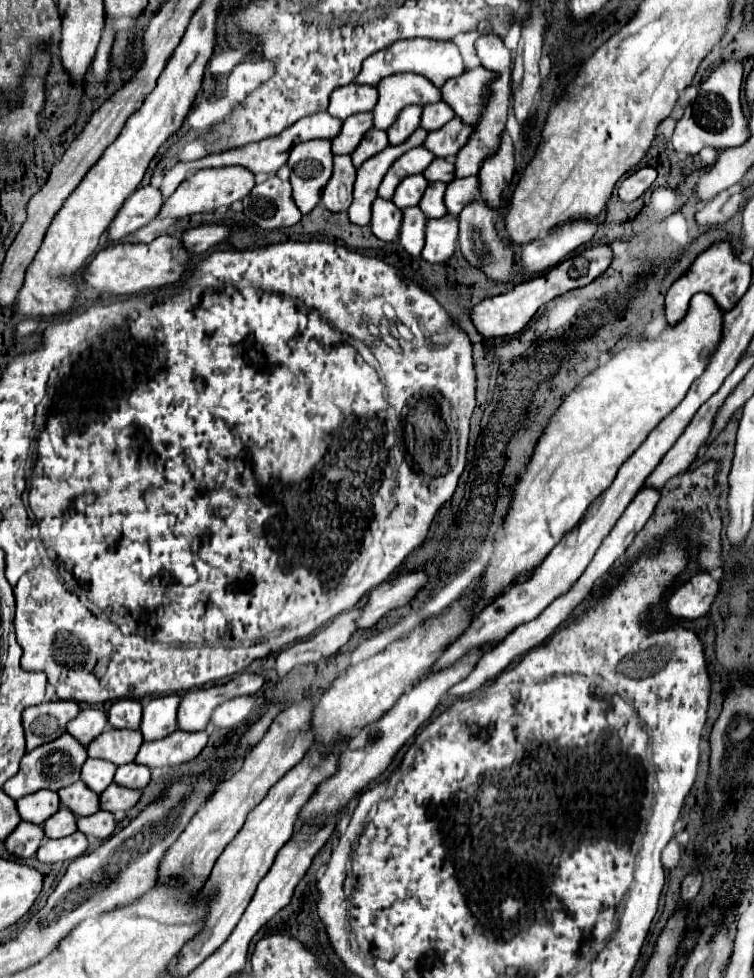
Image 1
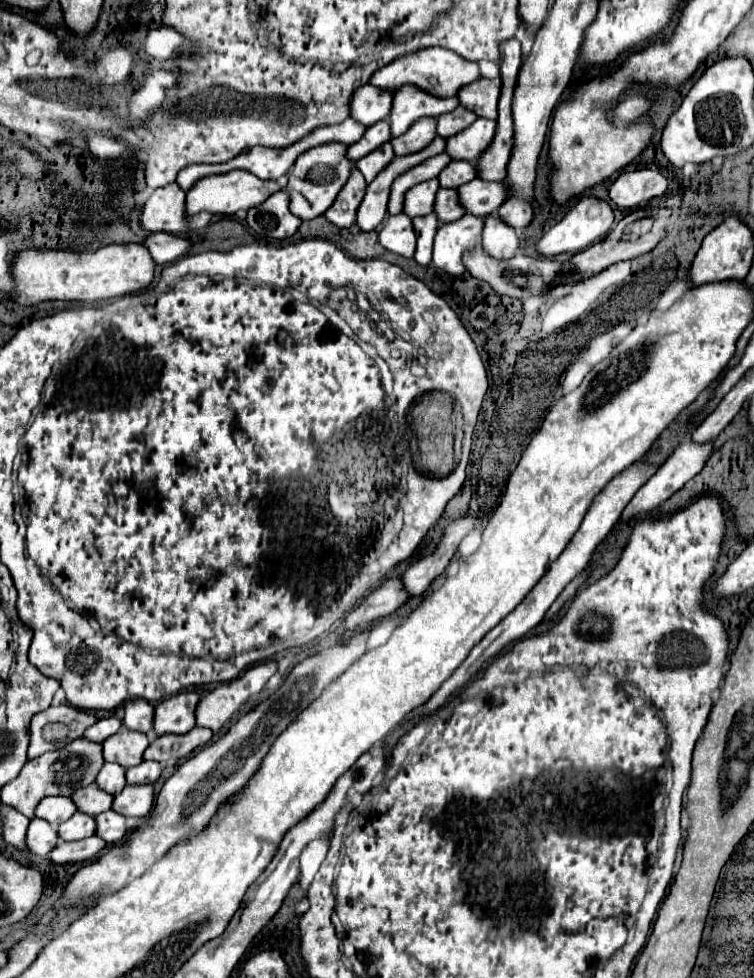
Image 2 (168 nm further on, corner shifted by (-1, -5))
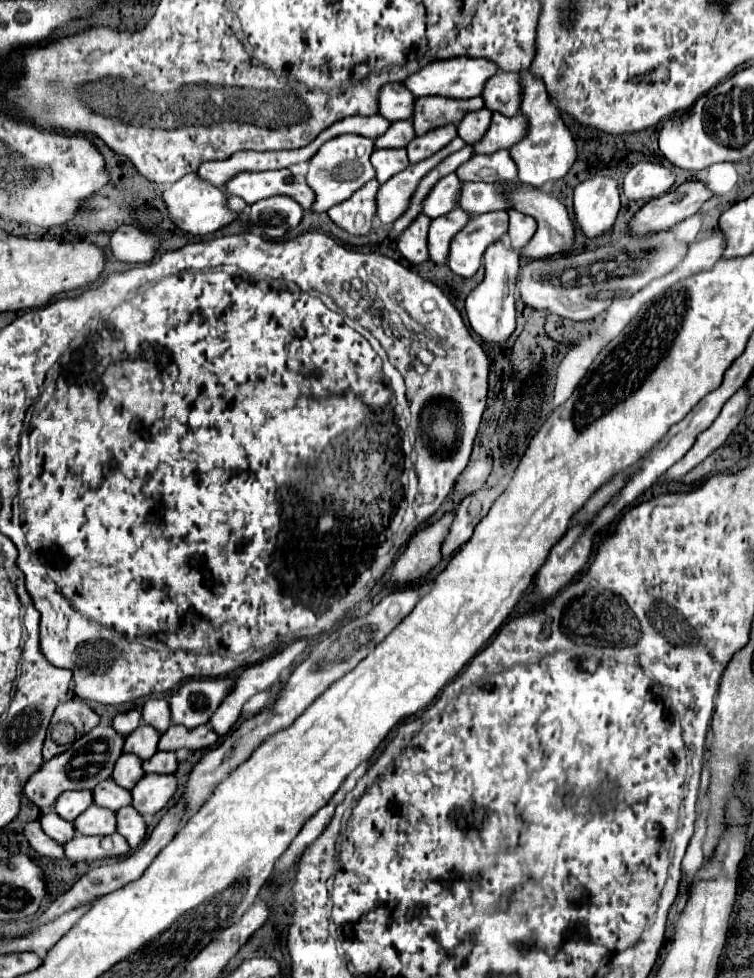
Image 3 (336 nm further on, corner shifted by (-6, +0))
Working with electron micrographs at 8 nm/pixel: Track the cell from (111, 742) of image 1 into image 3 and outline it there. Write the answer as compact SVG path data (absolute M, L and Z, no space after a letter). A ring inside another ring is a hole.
M140 723L124 741L124 753L136 753L140 759L150 759L156 753L158 745L158 731L152 725Z

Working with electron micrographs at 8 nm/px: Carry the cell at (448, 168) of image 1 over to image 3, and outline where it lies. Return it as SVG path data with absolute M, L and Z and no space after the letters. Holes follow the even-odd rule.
M508 151L492 153L492 155L474 155L460 169L456 169L460 181L514 181L516 165Z

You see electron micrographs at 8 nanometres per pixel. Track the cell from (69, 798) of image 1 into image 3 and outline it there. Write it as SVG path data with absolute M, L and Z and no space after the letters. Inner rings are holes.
M112 779L100 781L100 785L96 785L96 789L92 789L92 795L94 795L96 805L112 809L112 811L118 811L120 807L126 807L126 805L132 803L130 791L122 789Z

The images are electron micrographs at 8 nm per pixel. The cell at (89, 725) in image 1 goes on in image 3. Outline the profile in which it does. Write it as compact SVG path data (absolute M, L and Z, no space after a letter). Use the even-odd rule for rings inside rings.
M132 709L132 711L126 711L126 713L118 713L114 719L112 719L112 727L122 735L126 737L128 733L132 733L138 725L140 725L140 711L138 709Z

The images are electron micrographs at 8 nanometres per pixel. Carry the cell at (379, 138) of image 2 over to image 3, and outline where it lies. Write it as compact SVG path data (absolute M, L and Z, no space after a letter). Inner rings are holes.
M394 121L382 137L376 137L376 149L382 147L406 147L414 139L414 127L410 121Z

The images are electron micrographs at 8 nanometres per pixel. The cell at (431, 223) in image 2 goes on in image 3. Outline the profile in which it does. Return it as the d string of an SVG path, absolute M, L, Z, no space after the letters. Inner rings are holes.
M452 209L452 213L446 213L444 217L436 217L430 223L428 231L428 253L434 263L444 263L448 257L448 245L452 237L466 225L470 215L462 209Z

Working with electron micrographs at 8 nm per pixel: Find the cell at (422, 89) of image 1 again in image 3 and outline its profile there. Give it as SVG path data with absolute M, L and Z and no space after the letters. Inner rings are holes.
M416 97L412 125L416 129L416 135L424 135L426 131L440 125L456 125L468 111L476 111L482 107L482 97L472 97L464 101L456 101L450 97Z

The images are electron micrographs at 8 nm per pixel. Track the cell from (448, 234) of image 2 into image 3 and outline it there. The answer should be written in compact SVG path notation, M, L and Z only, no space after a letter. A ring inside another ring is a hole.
M484 213L470 217L468 225L452 239L448 253L448 267L460 277L472 277L480 265L486 247L500 241L508 231L508 213Z

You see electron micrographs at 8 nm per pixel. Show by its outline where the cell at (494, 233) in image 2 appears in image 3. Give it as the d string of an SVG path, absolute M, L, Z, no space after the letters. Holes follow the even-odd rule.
M504 241L492 243L484 253L486 277L484 281L468 295L466 299L466 315L470 327L488 343L506 341L516 329L516 309L514 309L514 281L520 271L520 255L516 249L506 245Z

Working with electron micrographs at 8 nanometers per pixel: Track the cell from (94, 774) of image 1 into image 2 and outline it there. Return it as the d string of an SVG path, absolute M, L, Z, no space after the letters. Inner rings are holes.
M105 764L97 776L97 786L109 794L119 794L125 788L125 768L119 764Z

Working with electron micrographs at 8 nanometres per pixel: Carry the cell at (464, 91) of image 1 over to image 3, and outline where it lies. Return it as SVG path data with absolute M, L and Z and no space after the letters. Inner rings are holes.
M500 71L496 77L490 77L490 81L484 85L484 107L490 111L504 113L508 117L518 113L520 107L520 85L518 85L518 73L506 73Z

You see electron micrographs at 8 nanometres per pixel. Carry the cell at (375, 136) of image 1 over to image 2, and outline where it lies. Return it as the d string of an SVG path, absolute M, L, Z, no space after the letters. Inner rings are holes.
M391 144L381 146L379 150L375 150L375 154L367 154L367 158L361 158L357 162L357 168L361 170L361 174L365 176L367 184L375 180L375 176L395 158L395 152L391 148Z

